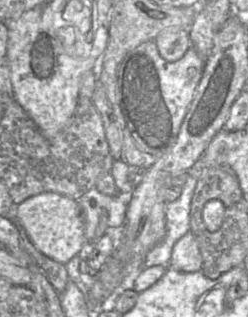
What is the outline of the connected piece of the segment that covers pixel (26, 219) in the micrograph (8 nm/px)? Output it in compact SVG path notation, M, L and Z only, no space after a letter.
M54 192L29 197L17 206L16 221L38 251L64 265L87 249L83 215L77 200L73 198Z

